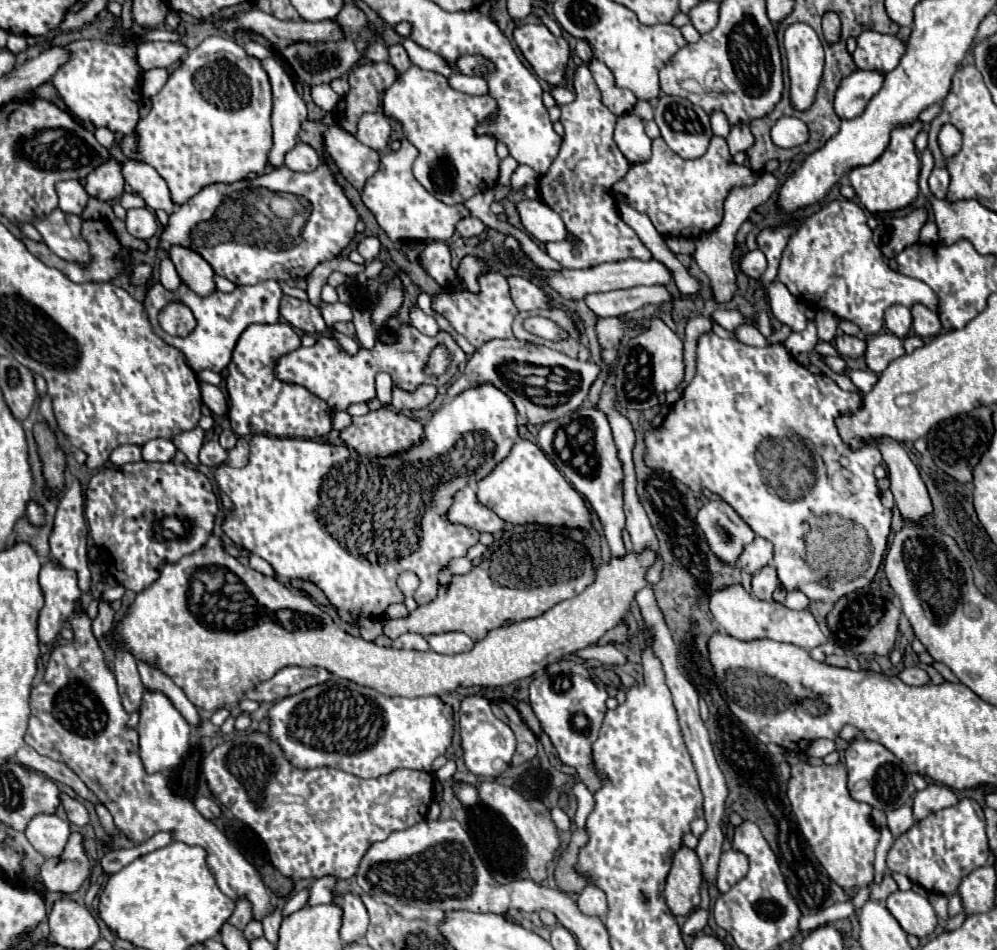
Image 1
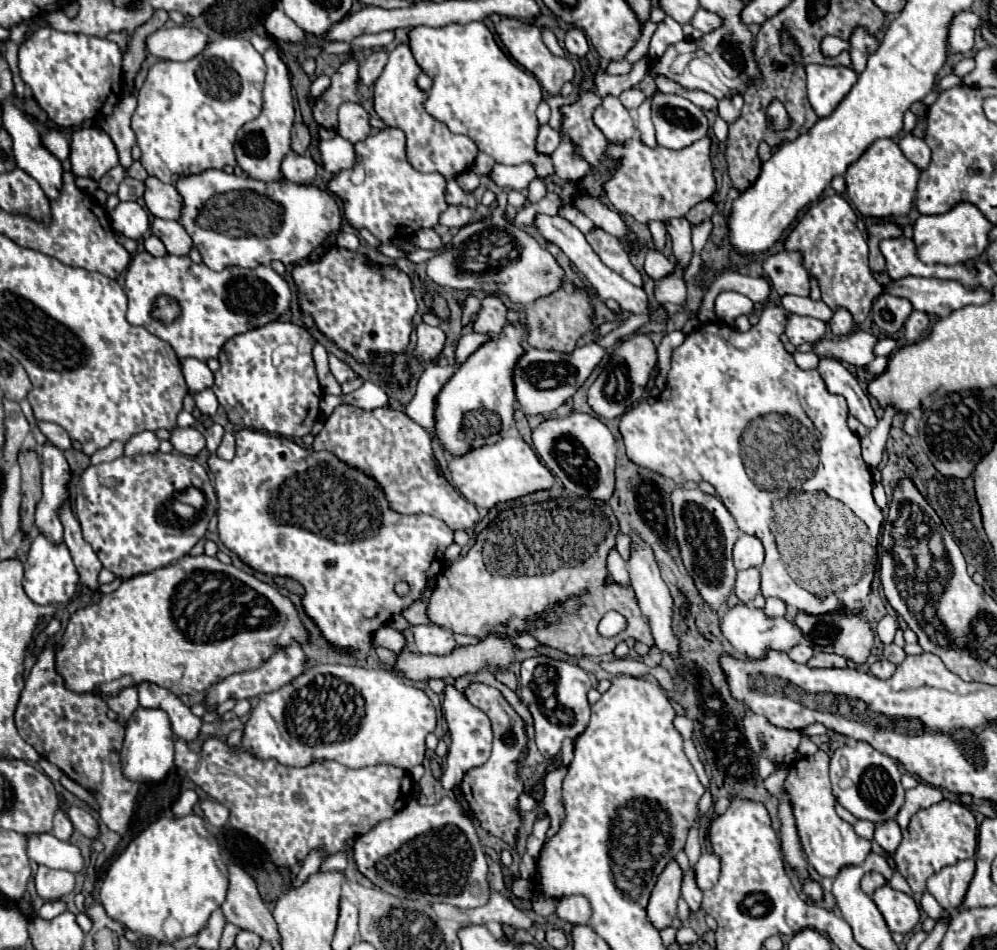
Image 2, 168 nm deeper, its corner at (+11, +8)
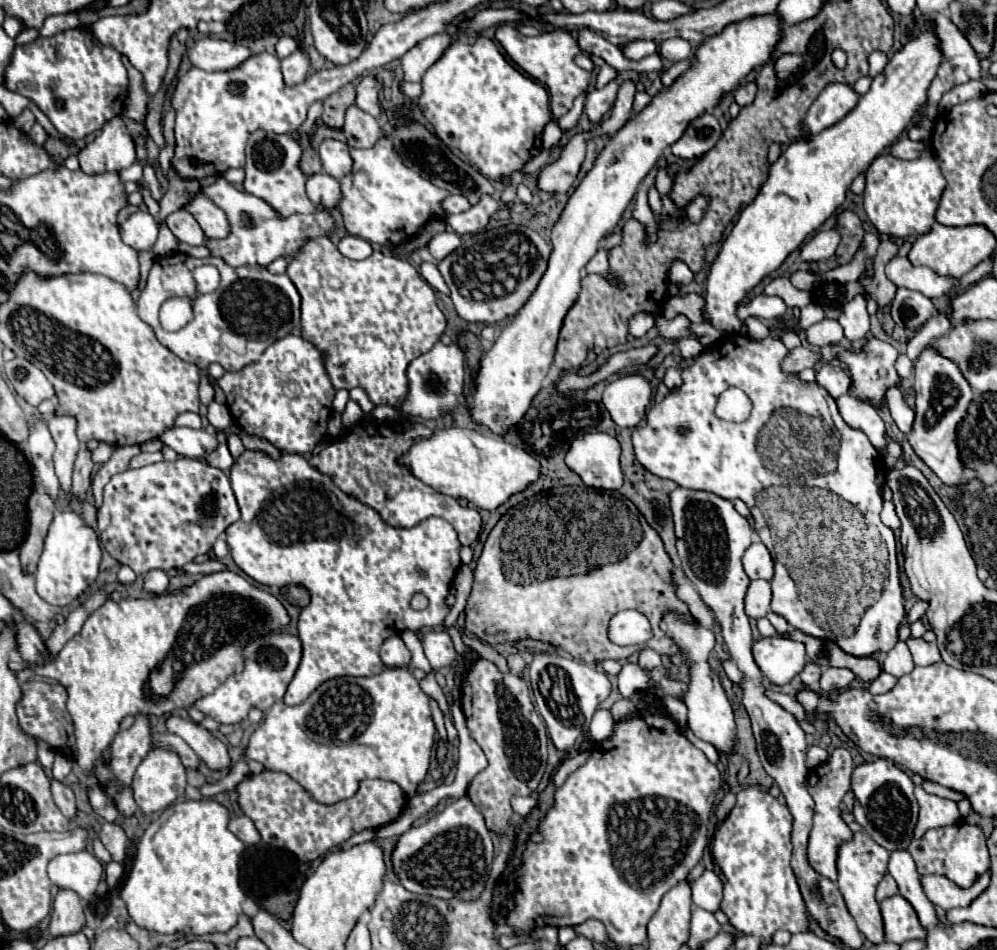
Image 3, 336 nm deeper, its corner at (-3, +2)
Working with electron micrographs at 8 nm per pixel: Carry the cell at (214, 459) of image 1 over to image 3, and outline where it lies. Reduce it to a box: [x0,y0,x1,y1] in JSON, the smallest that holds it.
[159,426,217,458]

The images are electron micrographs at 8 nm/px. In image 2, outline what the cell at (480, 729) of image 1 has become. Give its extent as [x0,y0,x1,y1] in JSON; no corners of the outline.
[441,684,493,790]

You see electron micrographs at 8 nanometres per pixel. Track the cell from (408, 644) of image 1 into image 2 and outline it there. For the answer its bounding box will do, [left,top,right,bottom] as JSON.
[373,624,407,652]

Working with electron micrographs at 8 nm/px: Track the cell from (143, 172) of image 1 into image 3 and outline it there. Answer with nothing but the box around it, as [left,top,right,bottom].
[185,194,231,238]

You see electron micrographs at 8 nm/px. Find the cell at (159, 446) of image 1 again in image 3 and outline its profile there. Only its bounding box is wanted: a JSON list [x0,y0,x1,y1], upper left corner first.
[129,452,163,468]

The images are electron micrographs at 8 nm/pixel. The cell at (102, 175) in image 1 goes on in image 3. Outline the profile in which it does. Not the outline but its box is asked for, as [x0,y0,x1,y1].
[79,116,135,174]

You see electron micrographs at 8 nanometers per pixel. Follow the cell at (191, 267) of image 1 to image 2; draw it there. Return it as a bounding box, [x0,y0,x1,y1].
[151,218,193,256]

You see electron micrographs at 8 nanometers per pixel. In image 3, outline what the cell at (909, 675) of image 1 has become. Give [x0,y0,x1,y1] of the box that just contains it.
[869,672,897,694]

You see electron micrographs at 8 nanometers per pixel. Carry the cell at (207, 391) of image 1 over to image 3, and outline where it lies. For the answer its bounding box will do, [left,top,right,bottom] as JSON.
[207,402,231,430]

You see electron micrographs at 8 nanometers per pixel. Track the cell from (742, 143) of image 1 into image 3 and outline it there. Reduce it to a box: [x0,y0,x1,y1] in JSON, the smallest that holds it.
[735,82,757,106]

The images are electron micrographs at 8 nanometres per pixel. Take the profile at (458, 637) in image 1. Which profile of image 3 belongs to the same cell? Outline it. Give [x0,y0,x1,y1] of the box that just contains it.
[421,630,457,670]

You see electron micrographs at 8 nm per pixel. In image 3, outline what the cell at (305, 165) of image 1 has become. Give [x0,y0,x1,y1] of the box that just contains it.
[307,172,341,210]

